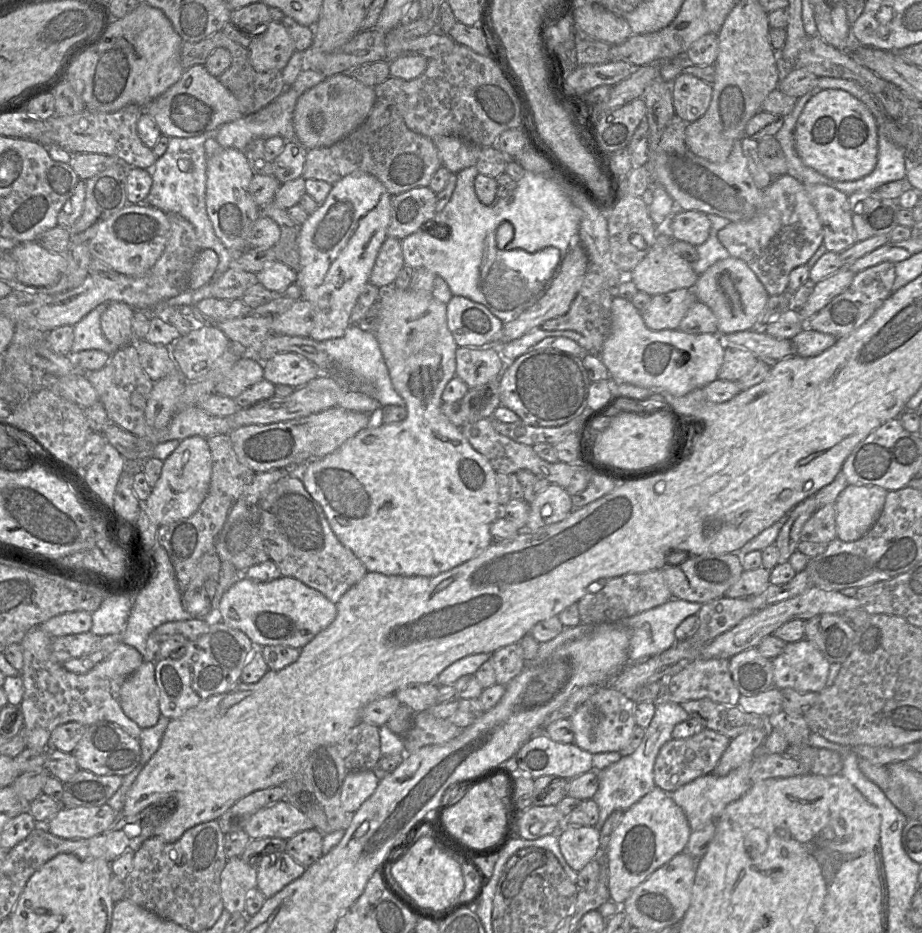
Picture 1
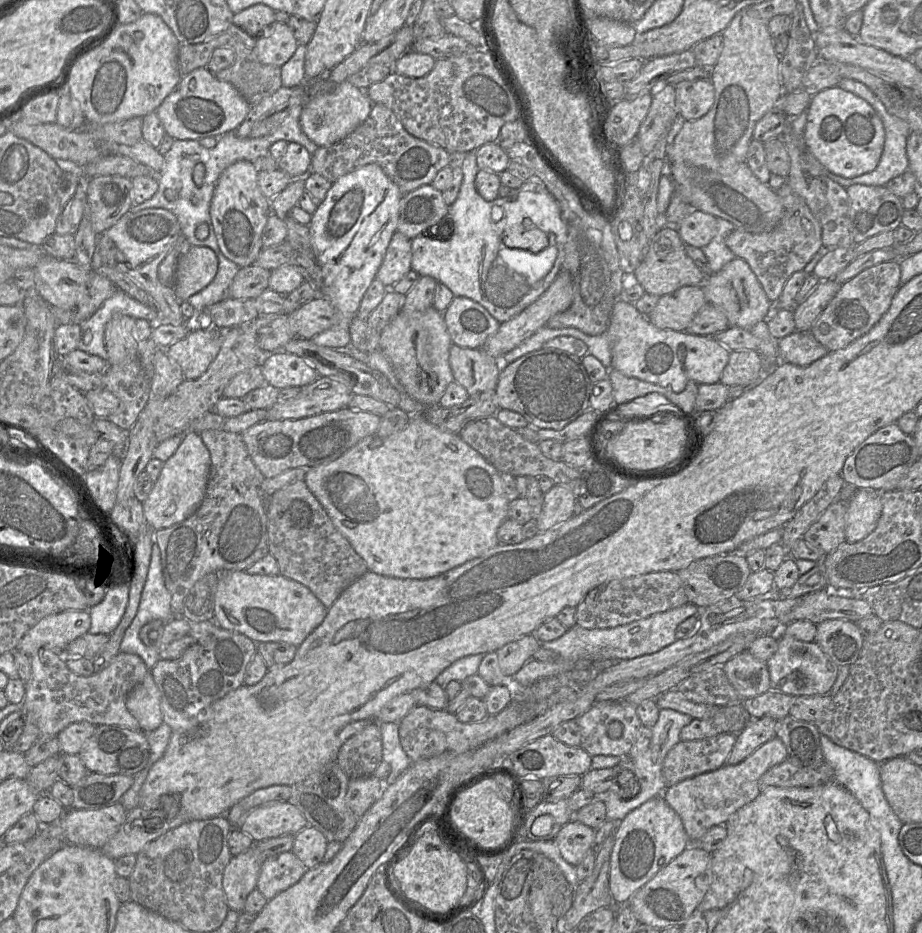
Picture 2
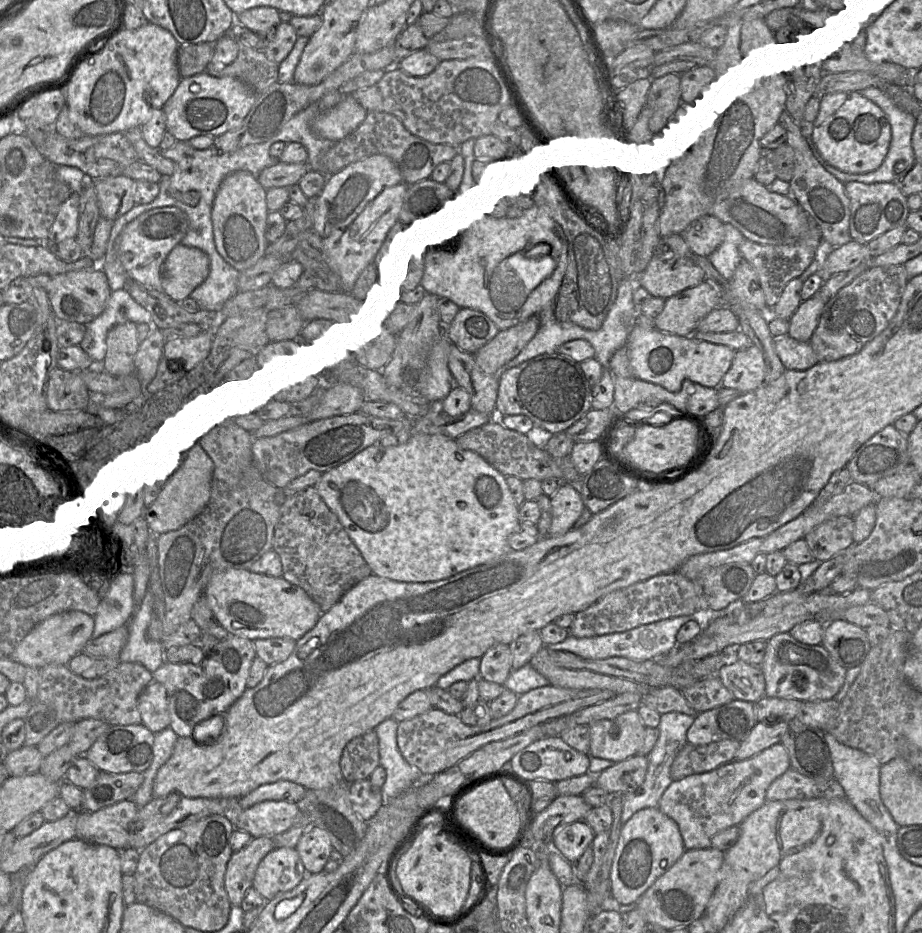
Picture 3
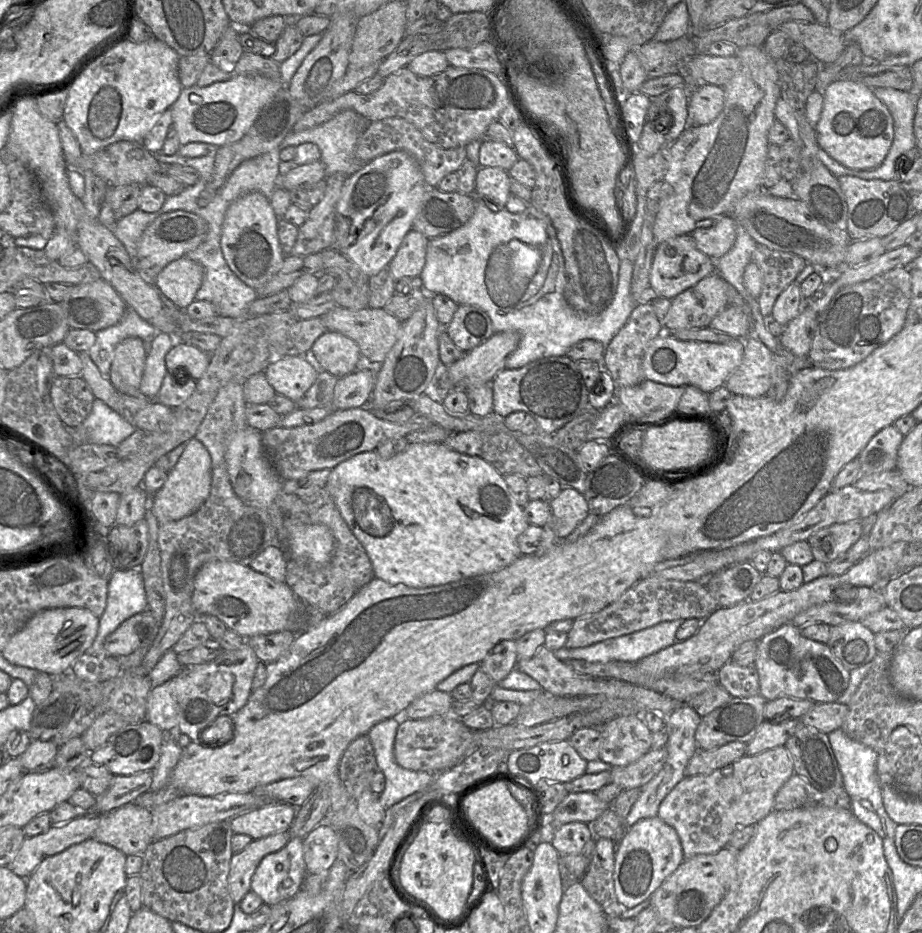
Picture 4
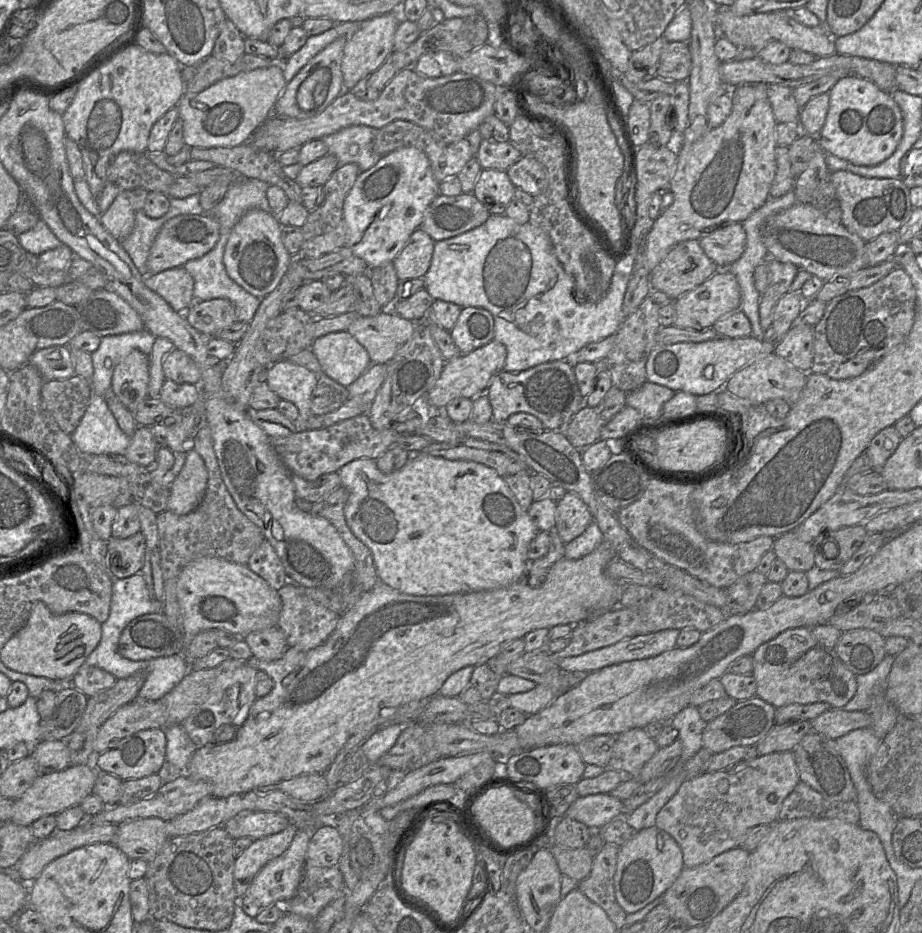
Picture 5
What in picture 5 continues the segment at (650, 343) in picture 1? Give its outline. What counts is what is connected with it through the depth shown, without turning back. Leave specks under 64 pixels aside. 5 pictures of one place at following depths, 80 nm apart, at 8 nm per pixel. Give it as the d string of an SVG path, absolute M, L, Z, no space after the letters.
M752 336L655 345L646 362L646 379L675 392L684 391L696 396L718 392L735 372L760 355L773 353L774 350L775 345Z

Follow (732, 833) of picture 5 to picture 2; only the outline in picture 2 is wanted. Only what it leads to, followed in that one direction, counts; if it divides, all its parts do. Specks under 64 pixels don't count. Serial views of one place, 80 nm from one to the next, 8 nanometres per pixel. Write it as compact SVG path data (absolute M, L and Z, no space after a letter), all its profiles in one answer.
M776 736L742 762L735 765L724 765L717 770L685 779L666 788L662 795L669 806L680 816L690 838L690 844L698 843L711 827L725 824L733 813L752 802L761 792L760 777L787 758L786 747Z

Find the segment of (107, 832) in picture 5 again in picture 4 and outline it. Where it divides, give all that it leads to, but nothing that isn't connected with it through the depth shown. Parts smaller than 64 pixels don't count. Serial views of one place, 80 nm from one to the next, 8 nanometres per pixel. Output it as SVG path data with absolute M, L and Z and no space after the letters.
M95 811L81 813L63 825L52 825L46 833L26 837L15 859L7 865L8 868L27 879L46 857L92 839L99 824L99 817Z

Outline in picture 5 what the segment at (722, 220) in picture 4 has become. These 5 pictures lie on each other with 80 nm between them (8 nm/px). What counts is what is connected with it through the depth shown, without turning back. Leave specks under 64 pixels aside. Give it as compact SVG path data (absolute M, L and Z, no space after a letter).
M728 223L701 237L699 243L705 254L720 268L728 268L745 251L746 231L742 223Z

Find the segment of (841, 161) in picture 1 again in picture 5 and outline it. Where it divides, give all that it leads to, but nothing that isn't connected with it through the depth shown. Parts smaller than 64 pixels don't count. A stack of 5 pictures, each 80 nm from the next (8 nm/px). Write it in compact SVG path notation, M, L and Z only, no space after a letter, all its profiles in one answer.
M856 75L840 78L828 93L829 110L819 134L821 148L828 154L862 166L874 166L888 159L903 135L902 113L890 93Z

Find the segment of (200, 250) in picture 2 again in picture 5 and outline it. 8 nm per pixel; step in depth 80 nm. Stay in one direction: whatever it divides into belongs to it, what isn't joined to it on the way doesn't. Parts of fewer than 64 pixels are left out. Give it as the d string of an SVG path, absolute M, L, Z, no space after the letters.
M183 266L149 274L144 283L178 313L184 314L194 302L194 279Z

